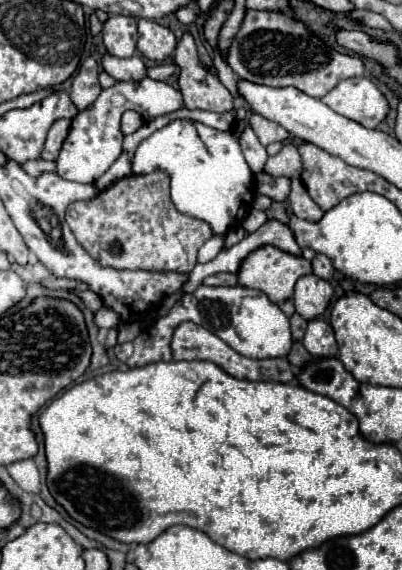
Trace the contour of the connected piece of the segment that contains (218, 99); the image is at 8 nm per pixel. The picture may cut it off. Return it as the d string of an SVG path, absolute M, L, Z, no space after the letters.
M183 32L181 40L177 42L173 60L181 68L179 90L187 108L199 108L217 114L233 110L233 96L229 94L229 90L215 74L207 72L201 66L191 32Z

